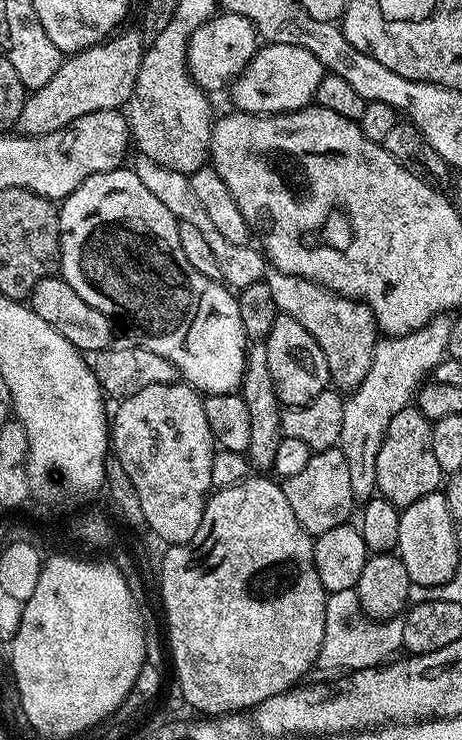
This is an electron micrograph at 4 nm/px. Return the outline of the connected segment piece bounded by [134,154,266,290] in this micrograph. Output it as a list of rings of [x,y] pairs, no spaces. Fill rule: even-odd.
[[[140,154],[136,158],[134,171],[138,174],[138,178],[142,178],[146,190],[150,190],[150,194],[154,194],[154,198],[158,198],[158,202],[162,202],[162,206],[166,206],[166,210],[170,210],[170,214],[174,214],[177,220],[190,222],[206,237],[206,243],[210,246],[214,258],[218,258],[218,266],[222,266],[222,281],[229,289],[239,290],[265,279],[266,257],[263,251],[251,243],[226,242],[226,238],[218,234],[214,222],[210,222],[202,202],[198,202],[198,194],[194,194],[191,179],[185,173],[178,170],[166,170],[166,166],[158,166],[158,162],[154,162],[149,156]]]

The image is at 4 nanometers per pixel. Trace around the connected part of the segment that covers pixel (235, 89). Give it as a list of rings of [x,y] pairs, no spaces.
[[[265,43],[256,53],[256,57],[244,67],[243,72],[232,81],[231,107],[238,112],[248,112],[251,116],[277,116],[283,112],[297,112],[309,107],[315,101],[316,91],[326,75],[326,69],[310,50],[302,50],[302,46],[290,46],[289,44]]]

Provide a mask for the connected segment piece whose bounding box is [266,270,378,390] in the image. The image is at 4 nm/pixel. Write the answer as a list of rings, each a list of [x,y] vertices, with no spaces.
[[[272,270],[267,273],[266,279],[277,309],[285,316],[298,318],[298,322],[310,330],[314,342],[322,346],[331,383],[340,390],[356,388],[362,378],[366,378],[366,370],[370,370],[376,349],[378,329],[372,311],[359,300],[339,296],[337,292],[301,276]]]

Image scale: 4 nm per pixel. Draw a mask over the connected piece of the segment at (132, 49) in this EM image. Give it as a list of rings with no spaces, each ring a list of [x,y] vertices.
[[[139,31],[123,32],[113,35],[102,44],[73,52],[65,58],[54,78],[50,78],[46,86],[35,89],[25,99],[15,122],[19,135],[54,134],[54,130],[62,130],[62,126],[74,122],[74,118],[82,118],[82,114],[123,109],[138,82],[146,47],[146,41]]]

